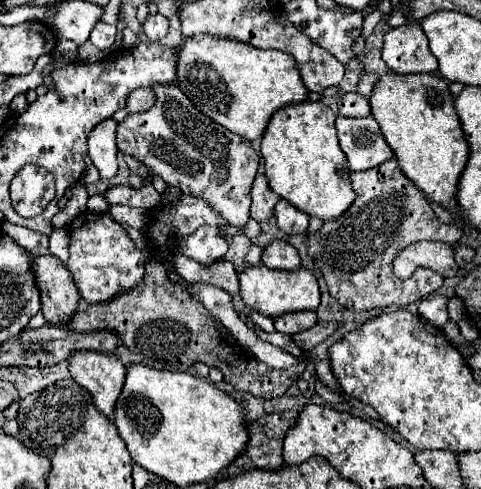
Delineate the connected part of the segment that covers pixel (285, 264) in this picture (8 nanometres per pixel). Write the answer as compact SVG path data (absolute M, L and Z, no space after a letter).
M274 240L270 246L264 248L262 264L272 270L288 270L294 272L300 268L300 256L294 246L284 240Z

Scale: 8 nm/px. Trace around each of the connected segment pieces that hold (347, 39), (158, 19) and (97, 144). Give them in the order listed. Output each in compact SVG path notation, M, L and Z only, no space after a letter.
M322 10L322 24L330 26L298 26L318 46L326 48L342 64L352 58L352 42L362 32L364 16L360 12L342 14L340 10Z
M150 14L142 24L142 32L150 42L158 42L168 32L168 18L162 14Z
M112 118L100 122L88 134L88 156L98 168L102 180L110 180L118 172L118 148L116 148L116 122Z

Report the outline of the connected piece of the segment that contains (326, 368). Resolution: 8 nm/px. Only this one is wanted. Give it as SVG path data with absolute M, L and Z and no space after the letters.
M316 360L316 374L318 378L330 388L330 390L336 390L338 388L338 382L332 374L332 368L330 368L330 362L328 360Z

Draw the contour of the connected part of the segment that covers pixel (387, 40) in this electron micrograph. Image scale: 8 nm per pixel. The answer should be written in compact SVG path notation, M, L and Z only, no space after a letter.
M411 17L406 24L392 28L384 36L382 60L392 72L398 74L418 74L418 72L436 72L438 64L428 48L428 40L420 24Z

